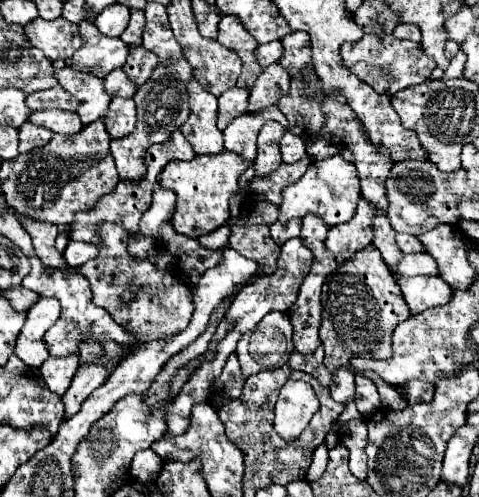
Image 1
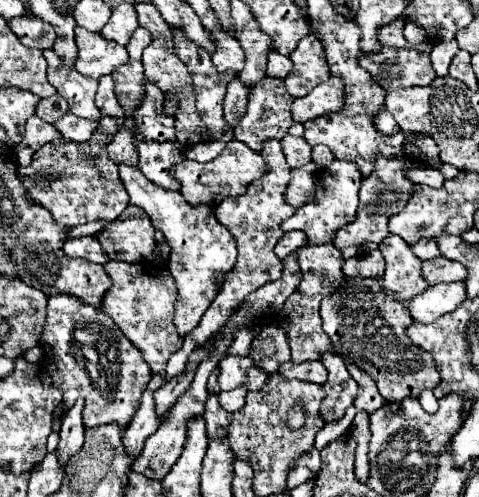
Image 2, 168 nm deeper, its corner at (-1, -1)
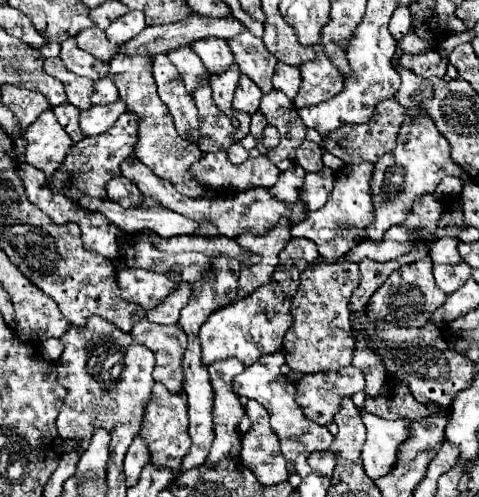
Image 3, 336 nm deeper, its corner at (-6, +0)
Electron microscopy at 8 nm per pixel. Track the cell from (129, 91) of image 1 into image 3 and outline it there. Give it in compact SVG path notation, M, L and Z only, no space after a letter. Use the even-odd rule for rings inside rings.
M109 77L95 81L93 87L95 87L95 91L91 95L93 105L109 105L119 97L119 93L115 91L115 85L113 85L113 81Z

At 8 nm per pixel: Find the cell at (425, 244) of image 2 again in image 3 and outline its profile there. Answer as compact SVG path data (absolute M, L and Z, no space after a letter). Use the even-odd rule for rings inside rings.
M437 239L435 243L431 243L431 259L433 263L461 263L463 259L459 259L459 251L457 251L457 239Z

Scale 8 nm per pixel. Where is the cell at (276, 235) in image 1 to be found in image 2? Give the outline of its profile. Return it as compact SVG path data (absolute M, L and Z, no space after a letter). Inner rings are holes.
M294 230L294 232L284 232L284 236L282 236L282 240L278 240L278 244L276 244L276 256L282 260L282 258L286 258L288 254L292 254L294 250L298 250L300 246L304 246L308 240L306 240L306 234L302 234L302 232L298 232L298 230Z

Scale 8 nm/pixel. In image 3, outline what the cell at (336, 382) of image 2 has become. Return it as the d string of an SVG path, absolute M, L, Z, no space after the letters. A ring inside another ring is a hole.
M349 365L339 371L305 375L295 383L295 389L295 399L303 415L319 425L327 425L333 421L345 397L353 397L365 389L365 379L357 367Z

